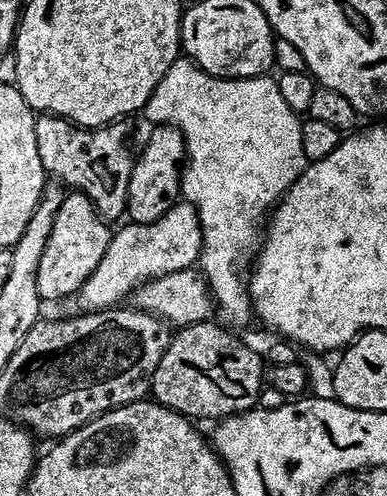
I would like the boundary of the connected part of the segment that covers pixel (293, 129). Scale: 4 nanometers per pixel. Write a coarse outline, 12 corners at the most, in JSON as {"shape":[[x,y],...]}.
{"shape":[[187,56],[142,114],[177,126],[198,270],[223,321],[254,314],[246,271],[309,163],[275,77]]}

